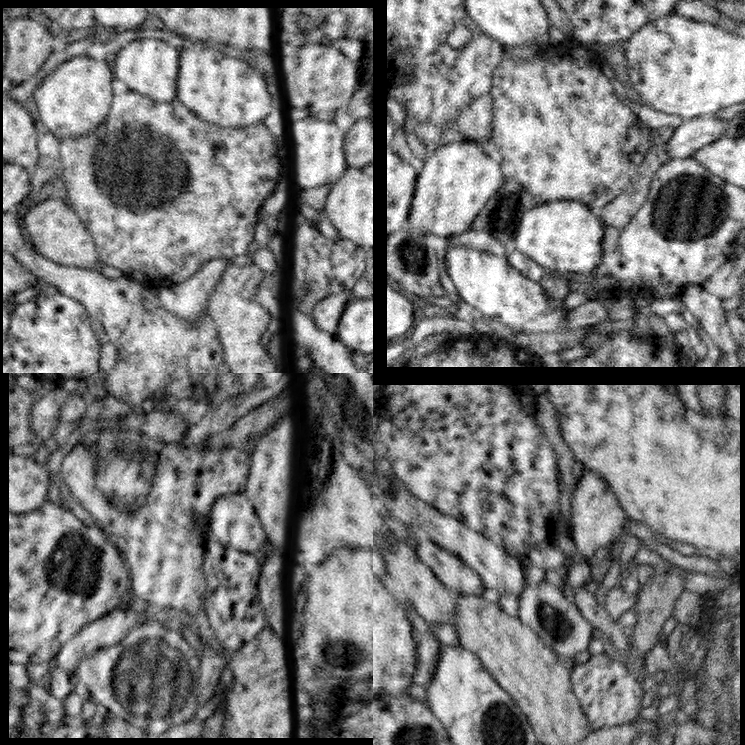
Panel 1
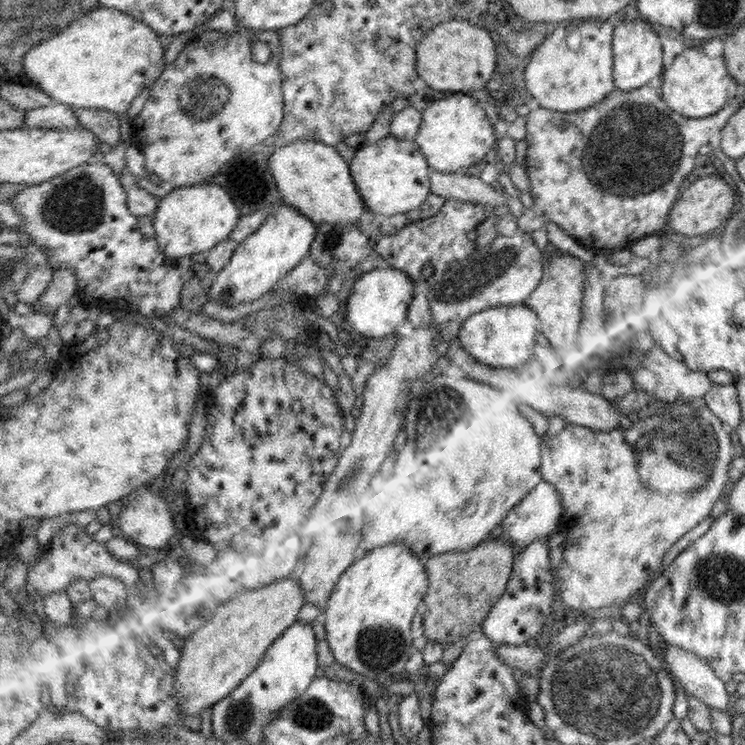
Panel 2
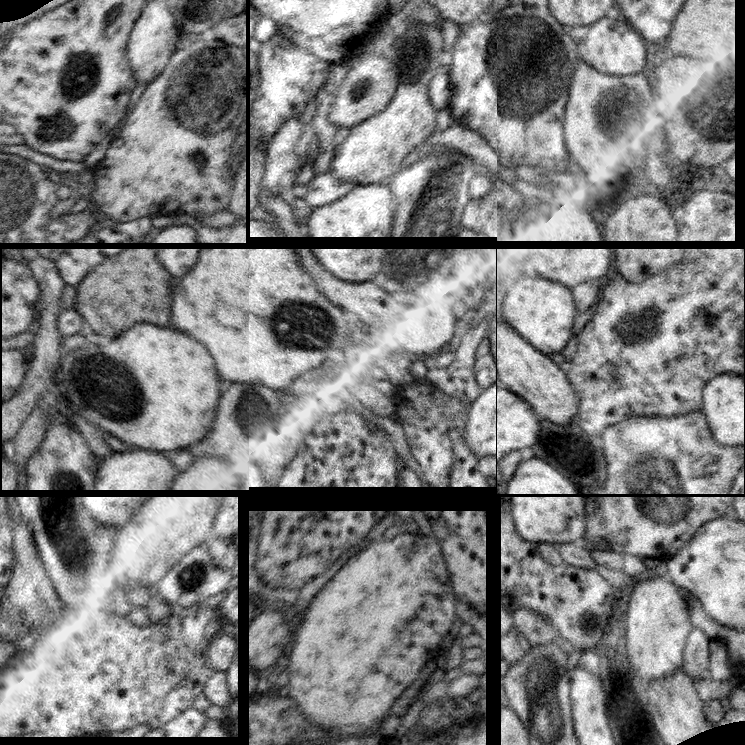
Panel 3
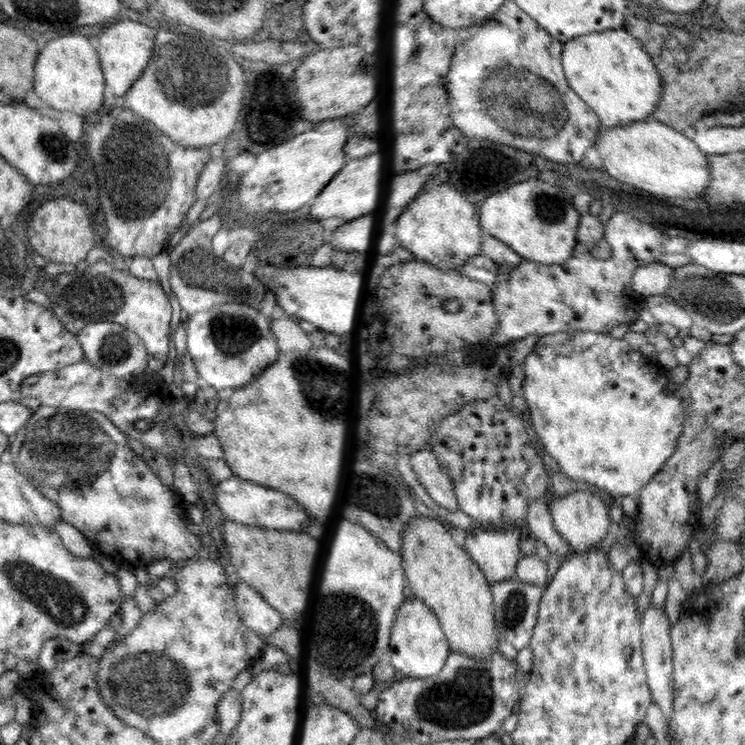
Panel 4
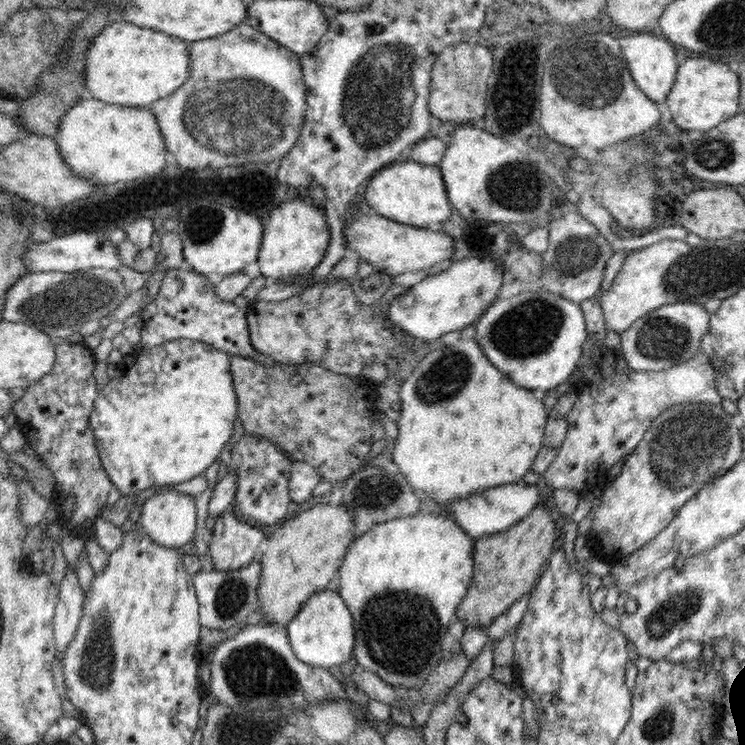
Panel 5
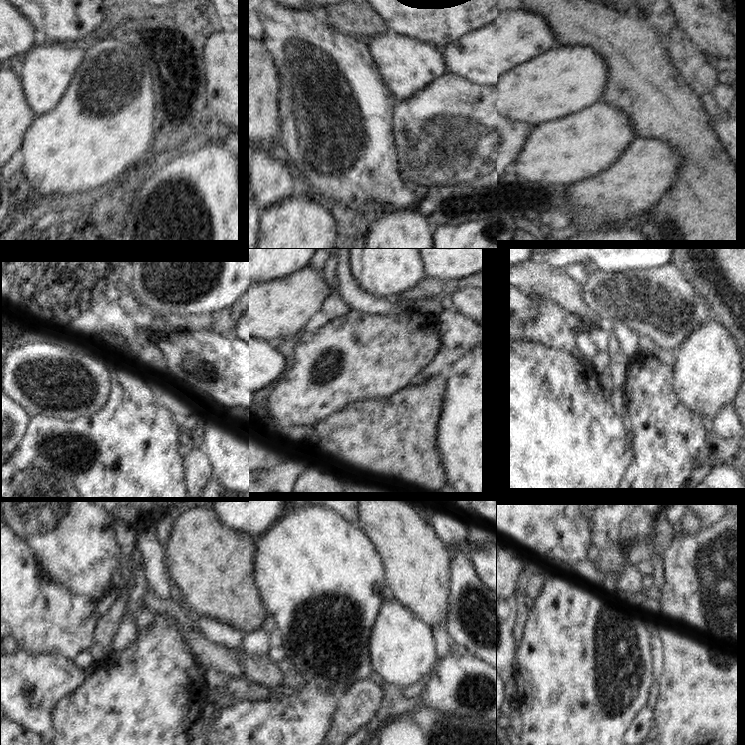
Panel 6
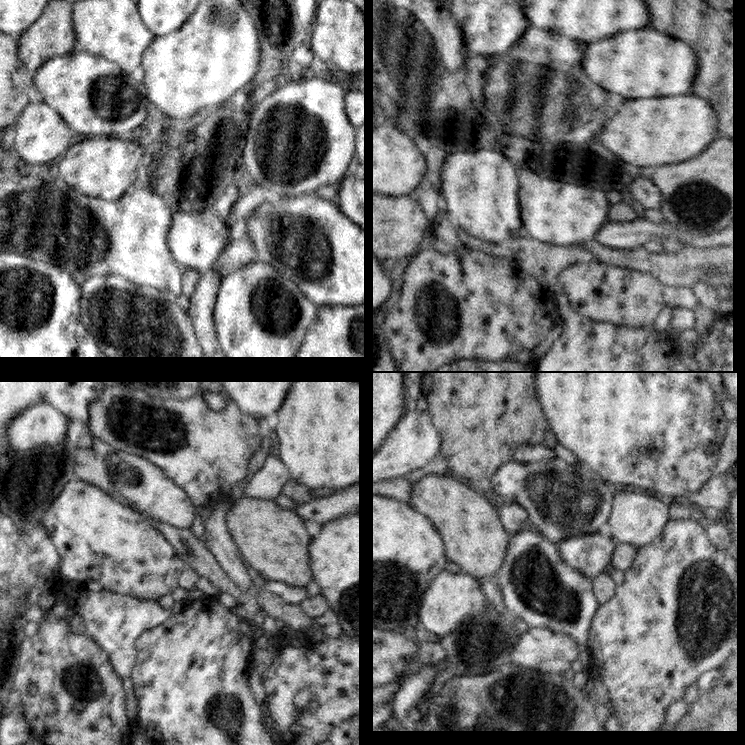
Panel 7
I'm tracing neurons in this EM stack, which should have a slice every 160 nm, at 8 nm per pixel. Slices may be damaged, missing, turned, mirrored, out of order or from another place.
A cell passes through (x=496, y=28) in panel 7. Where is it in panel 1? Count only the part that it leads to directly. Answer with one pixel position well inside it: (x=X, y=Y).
(x=508, y=11)

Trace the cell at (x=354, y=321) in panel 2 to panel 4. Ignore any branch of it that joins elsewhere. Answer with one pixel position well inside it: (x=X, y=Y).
(x=335, y=299)

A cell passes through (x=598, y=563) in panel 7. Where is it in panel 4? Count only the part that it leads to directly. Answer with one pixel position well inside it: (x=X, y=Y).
(x=499, y=555)

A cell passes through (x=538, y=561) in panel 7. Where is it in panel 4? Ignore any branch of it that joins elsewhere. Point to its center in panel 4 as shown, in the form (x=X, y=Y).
(x=517, y=610)

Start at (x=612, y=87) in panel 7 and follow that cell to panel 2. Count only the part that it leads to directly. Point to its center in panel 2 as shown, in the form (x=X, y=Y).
(x=101, y=61)

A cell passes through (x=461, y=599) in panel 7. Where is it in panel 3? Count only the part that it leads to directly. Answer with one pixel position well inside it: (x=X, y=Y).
(x=127, y=485)

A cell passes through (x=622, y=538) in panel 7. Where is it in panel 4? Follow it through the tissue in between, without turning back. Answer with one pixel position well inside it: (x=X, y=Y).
(x=584, y=521)

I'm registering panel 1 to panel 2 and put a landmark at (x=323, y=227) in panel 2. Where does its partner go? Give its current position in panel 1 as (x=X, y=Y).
(x=422, y=245)

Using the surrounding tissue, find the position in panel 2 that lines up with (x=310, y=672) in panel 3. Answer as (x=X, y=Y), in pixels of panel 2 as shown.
(x=100, y=483)

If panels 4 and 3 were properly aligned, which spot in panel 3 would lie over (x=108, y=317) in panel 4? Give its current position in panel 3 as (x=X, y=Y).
(x=388, y=59)

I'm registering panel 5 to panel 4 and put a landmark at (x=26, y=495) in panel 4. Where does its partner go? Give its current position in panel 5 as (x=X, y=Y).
(x=718, y=499)

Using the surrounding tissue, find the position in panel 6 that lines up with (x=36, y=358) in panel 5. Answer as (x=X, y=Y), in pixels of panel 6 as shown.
(x=697, y=383)

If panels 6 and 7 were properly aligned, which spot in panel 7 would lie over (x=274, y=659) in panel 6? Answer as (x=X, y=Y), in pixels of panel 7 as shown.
(x=328, y=627)

